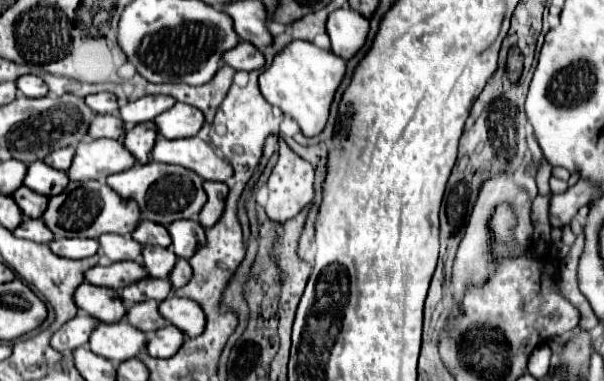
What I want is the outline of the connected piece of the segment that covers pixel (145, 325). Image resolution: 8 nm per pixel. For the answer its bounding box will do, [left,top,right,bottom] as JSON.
[125,301,167,333]

